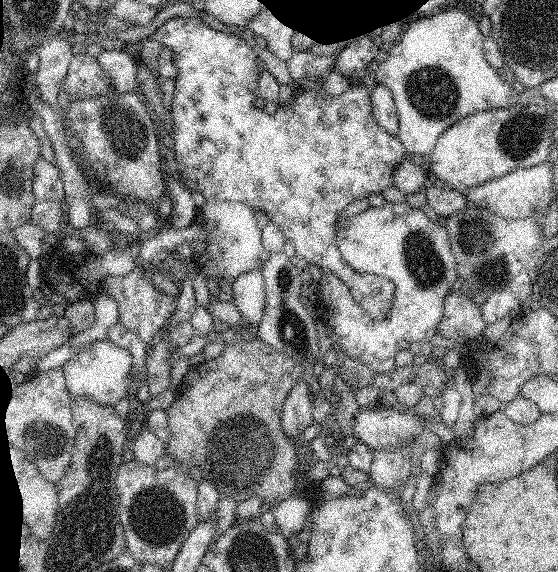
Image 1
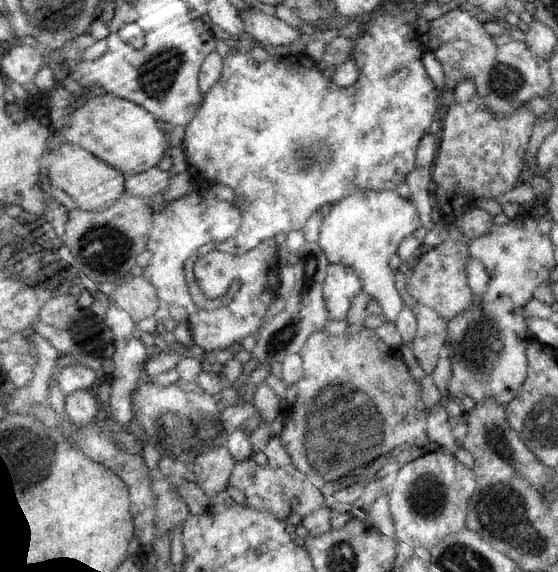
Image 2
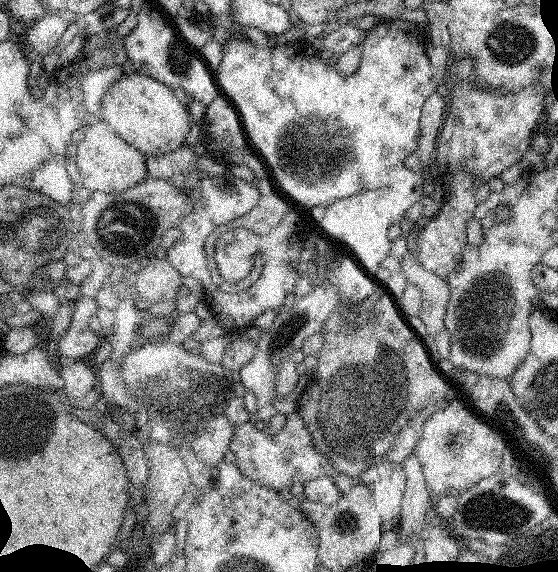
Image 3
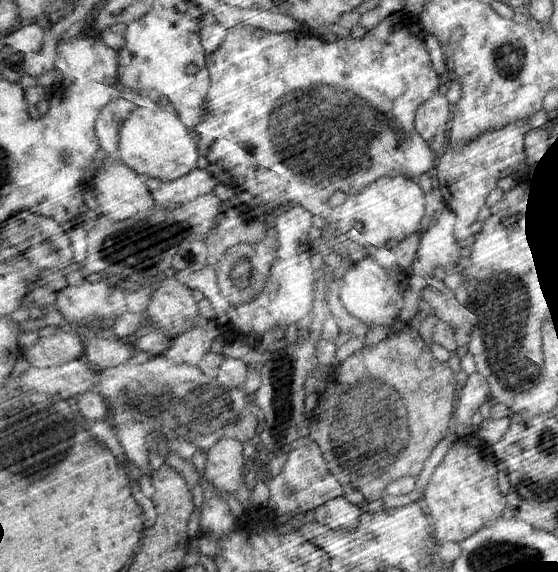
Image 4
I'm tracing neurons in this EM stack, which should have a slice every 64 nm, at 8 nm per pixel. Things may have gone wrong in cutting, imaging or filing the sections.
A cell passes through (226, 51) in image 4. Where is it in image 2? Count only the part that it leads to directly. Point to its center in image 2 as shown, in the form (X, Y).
(288, 141)

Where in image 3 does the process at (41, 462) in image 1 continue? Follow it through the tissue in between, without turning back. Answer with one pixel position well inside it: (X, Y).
(551, 384)

